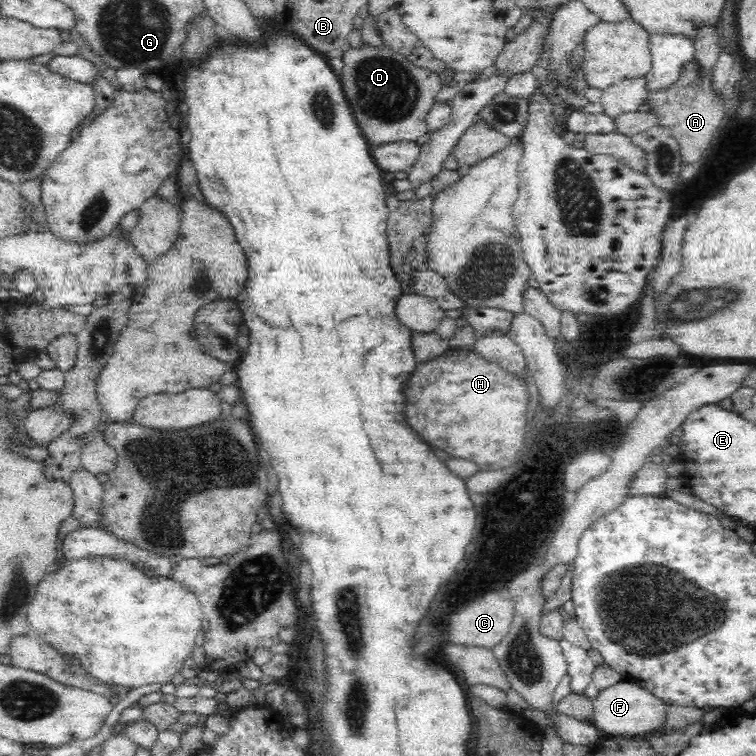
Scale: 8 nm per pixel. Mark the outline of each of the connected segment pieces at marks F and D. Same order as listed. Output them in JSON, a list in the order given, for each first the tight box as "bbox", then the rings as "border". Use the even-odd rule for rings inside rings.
[{"bbox":[592,681,667,737],"border":[[[620,681],[618,684],[601,690],[592,701],[592,725],[611,737],[631,737],[658,728],[664,720],[665,706],[667,705],[660,697],[656,697],[652,691],[628,681]]]},{"bbox":[340,45,441,149],"border":[[[365,45],[362,48],[347,48],[342,59],[345,63],[345,68],[340,74],[342,87],[344,87],[348,104],[370,148],[375,149],[394,142],[416,143],[416,140],[427,132],[426,118],[430,108],[436,103],[434,100],[436,94],[441,89],[440,79],[435,74],[414,66],[403,56],[384,46],[372,48]]]}]

